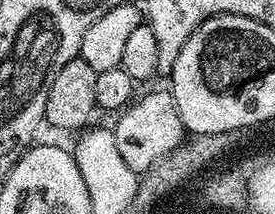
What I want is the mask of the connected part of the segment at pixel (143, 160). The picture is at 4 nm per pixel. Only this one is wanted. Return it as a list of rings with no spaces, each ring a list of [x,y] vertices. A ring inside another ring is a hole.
[[[167,88],[156,89],[145,97],[137,96],[117,117],[120,118],[117,119],[116,125],[114,124],[114,132],[118,139],[118,151],[122,154],[122,160],[138,175],[166,159],[166,155],[170,155],[174,147],[186,140],[182,115],[178,115],[178,107]]]

